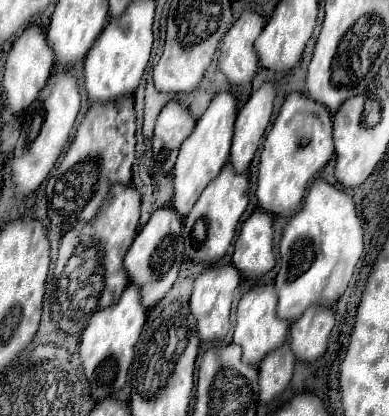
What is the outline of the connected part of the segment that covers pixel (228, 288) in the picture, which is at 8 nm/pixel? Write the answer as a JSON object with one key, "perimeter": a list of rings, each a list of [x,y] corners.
{"perimeter":[[[215,266],[205,270],[193,286],[193,294],[189,300],[191,314],[195,316],[195,328],[201,344],[205,342],[219,342],[227,336],[231,322],[229,322],[229,312],[231,312],[231,302],[233,302],[233,292],[241,282],[241,274],[233,266]]]}

